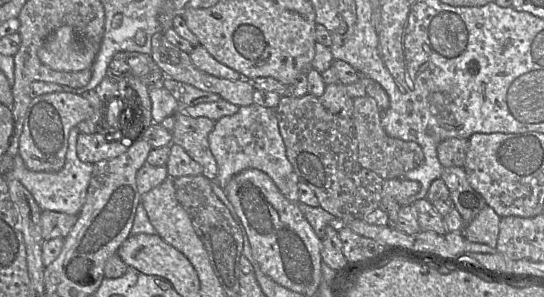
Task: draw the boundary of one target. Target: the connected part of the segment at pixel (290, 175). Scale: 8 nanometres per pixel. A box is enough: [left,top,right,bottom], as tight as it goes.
[208,104,299,203]

